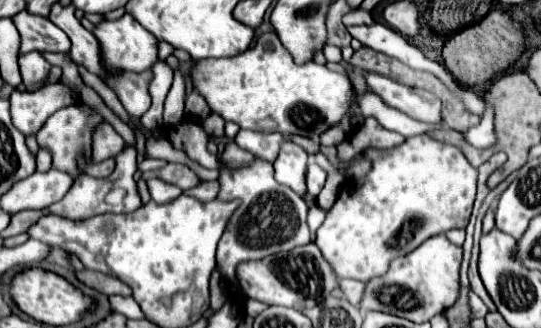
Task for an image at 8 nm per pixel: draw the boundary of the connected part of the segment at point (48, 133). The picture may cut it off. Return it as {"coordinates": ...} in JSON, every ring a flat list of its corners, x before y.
{"coordinates":[[64,107,60,111,56,111,56,115,50,115,48,121,44,123,44,127,38,131,36,139,40,145,48,147,52,153,52,167,66,171,70,175,80,175,78,167,76,167,76,157,78,153,86,153,88,161,90,161,90,139,92,139,92,131,94,127,102,121,100,115,96,115,94,111,90,111,88,107]]}

